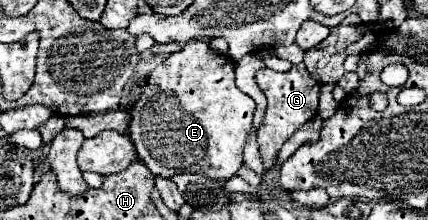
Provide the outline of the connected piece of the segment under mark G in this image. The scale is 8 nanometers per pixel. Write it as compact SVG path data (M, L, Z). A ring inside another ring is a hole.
M303 62L301 64L295 64L289 72L275 72L271 68L261 68L261 72L257 72L255 80L265 93L265 96L267 96L265 120L263 120L261 128L257 128L257 144L259 144L263 166L265 166L265 170L269 170L269 168L275 166L277 152L281 150L283 142L297 128L301 128L307 120L311 120L317 114L321 86L319 86L317 80L313 80L309 76L309 72L305 70L305 64Z

